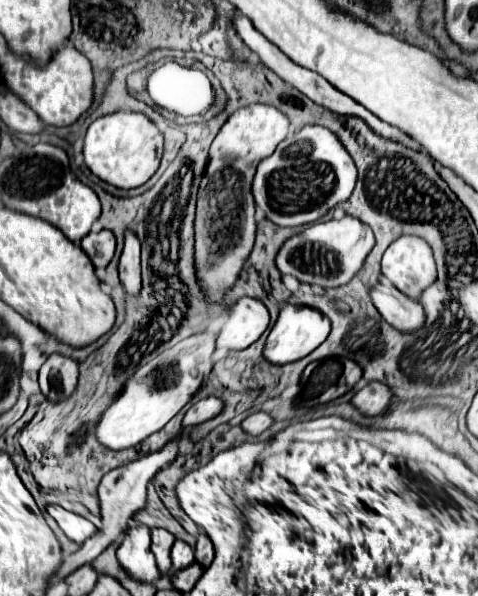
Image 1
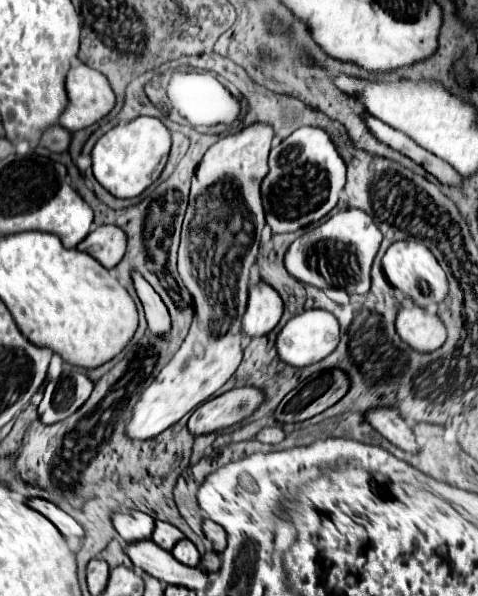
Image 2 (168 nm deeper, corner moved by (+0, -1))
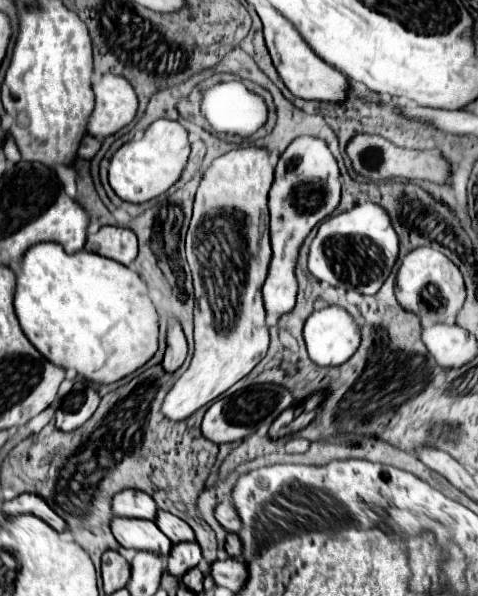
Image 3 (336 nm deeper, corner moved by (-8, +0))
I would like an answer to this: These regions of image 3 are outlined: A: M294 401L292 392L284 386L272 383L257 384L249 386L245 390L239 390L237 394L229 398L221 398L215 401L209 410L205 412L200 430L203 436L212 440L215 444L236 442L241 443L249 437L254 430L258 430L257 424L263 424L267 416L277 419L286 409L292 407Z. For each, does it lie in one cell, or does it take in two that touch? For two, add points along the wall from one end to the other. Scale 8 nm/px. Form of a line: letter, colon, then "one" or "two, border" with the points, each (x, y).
A: one

